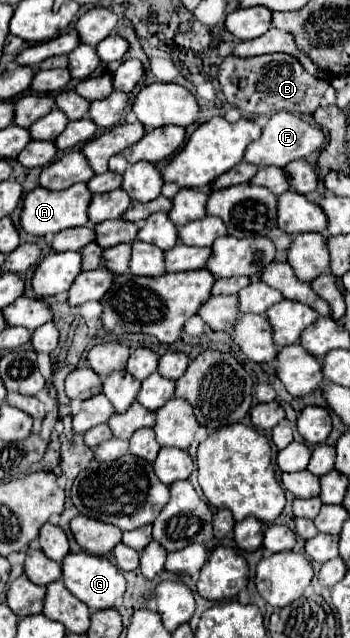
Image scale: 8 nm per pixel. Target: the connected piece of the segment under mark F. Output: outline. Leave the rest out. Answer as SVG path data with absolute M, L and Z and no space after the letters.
M279 111L279 113L275 113L275 115L269 119L267 127L263 129L261 139L253 141L253 143L247 147L247 151L245 151L245 161L247 161L247 163L253 163L253 165L259 165L259 167L261 167L261 165L285 167L287 163L291 163L291 161L295 161L295 159L303 159L303 157L311 155L313 151L323 149L323 145L325 145L325 133L323 133L319 127L307 123L305 119L301 119L301 117L293 115L293 113Z

